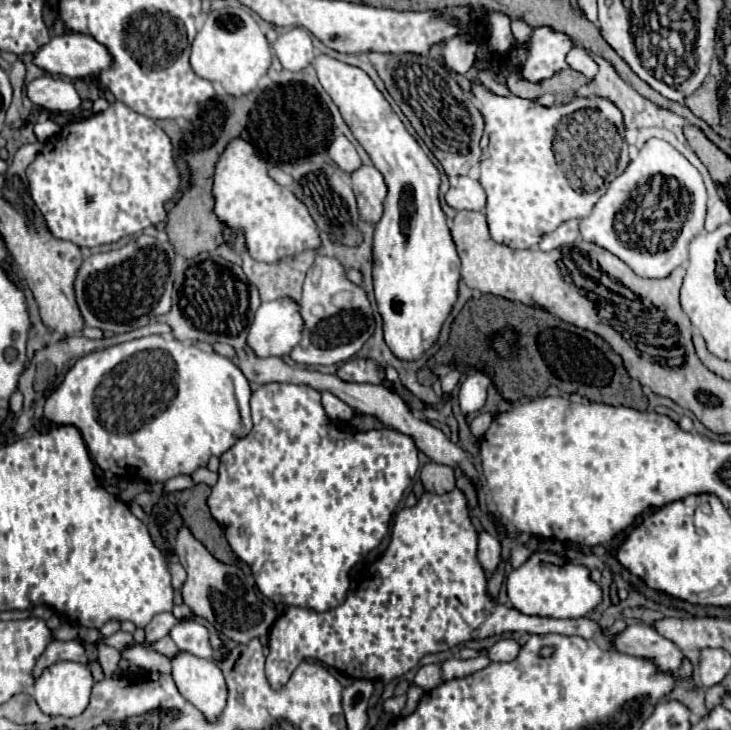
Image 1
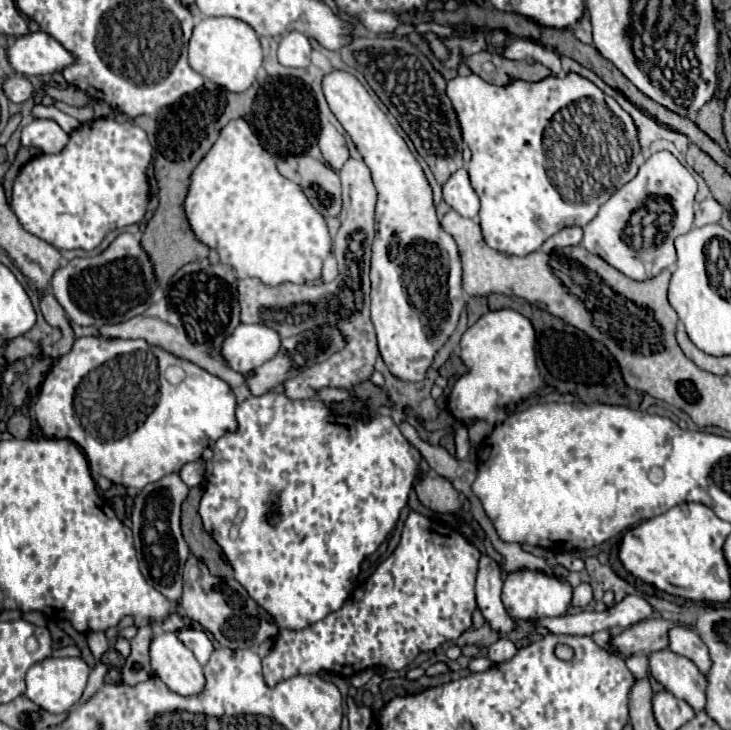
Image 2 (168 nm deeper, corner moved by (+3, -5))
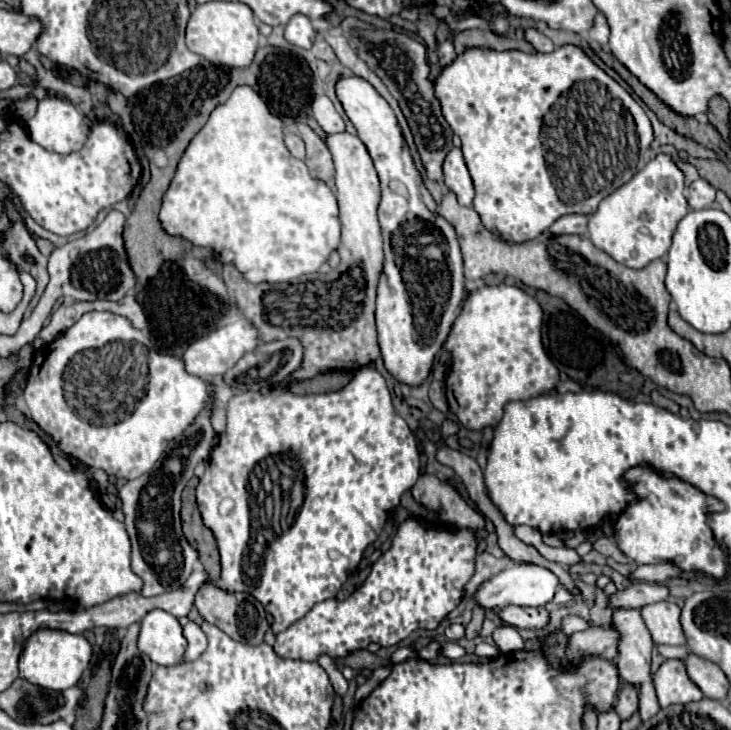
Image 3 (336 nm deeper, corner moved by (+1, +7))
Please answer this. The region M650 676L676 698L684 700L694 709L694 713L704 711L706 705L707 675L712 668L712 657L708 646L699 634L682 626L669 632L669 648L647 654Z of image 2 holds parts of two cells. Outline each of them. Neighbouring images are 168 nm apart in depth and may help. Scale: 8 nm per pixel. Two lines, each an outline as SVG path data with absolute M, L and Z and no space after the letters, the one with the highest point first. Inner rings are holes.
M682 626L672 628L669 632L669 650L694 662L700 673L705 676L712 668L712 657L710 657L708 646L698 633L689 628Z
M666 648L647 654L650 676L676 698L684 700L694 713L704 711L707 677L694 662Z

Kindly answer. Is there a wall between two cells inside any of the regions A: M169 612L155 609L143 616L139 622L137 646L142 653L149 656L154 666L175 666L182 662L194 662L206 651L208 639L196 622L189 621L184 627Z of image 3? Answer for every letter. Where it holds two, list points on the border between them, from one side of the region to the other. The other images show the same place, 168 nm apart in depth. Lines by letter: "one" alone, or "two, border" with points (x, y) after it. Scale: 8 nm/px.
A: two, border (183, 627), (182, 635), (186, 640), (186, 646), (182, 653), (183, 661)

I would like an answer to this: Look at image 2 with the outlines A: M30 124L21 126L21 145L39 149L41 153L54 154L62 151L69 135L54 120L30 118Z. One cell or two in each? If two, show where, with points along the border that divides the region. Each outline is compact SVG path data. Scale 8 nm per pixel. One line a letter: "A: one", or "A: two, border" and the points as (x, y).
A: one

